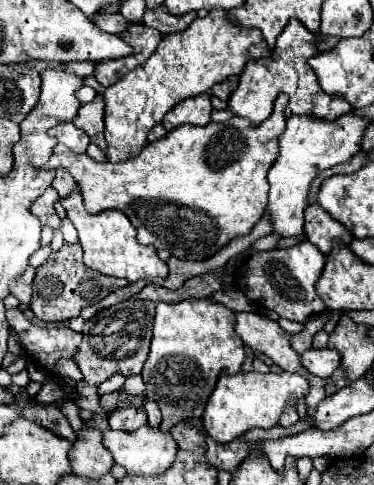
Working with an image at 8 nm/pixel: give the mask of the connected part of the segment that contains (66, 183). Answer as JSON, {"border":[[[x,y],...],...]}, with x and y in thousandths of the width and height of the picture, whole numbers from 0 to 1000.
{"border":[[[155,346],[155,351],[150,351],[150,367],[144,367],[144,375],[139,375],[139,388],[160,400],[160,408],[176,408],[176,404],[198,392],[198,384],[203,384],[203,375],[198,375],[198,367],[187,363],[187,355]]]}

